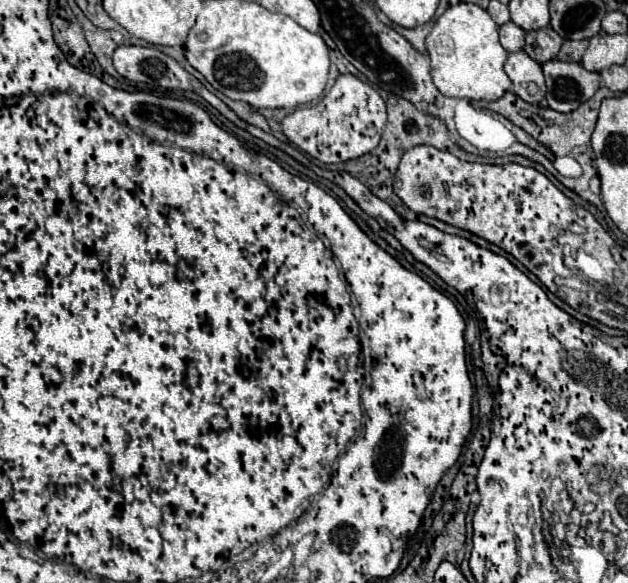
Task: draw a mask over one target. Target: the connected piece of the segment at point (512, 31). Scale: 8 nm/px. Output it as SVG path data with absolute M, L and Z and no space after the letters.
M512 21L500 25L500 43L502 43L502 47L504 47L506 51L510 51L510 53L522 49L522 45L524 45L524 35L526 35L526 33L524 33L516 23L512 23Z

